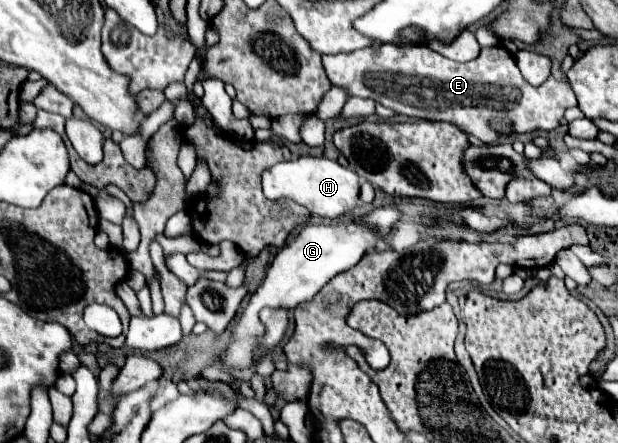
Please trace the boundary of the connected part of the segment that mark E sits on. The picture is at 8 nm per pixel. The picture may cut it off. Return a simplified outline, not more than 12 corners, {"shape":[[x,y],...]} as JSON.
{"shape":[[430,47],[322,55],[328,79],[398,115],[552,131],[568,83],[524,81],[508,49],[468,63]]}

